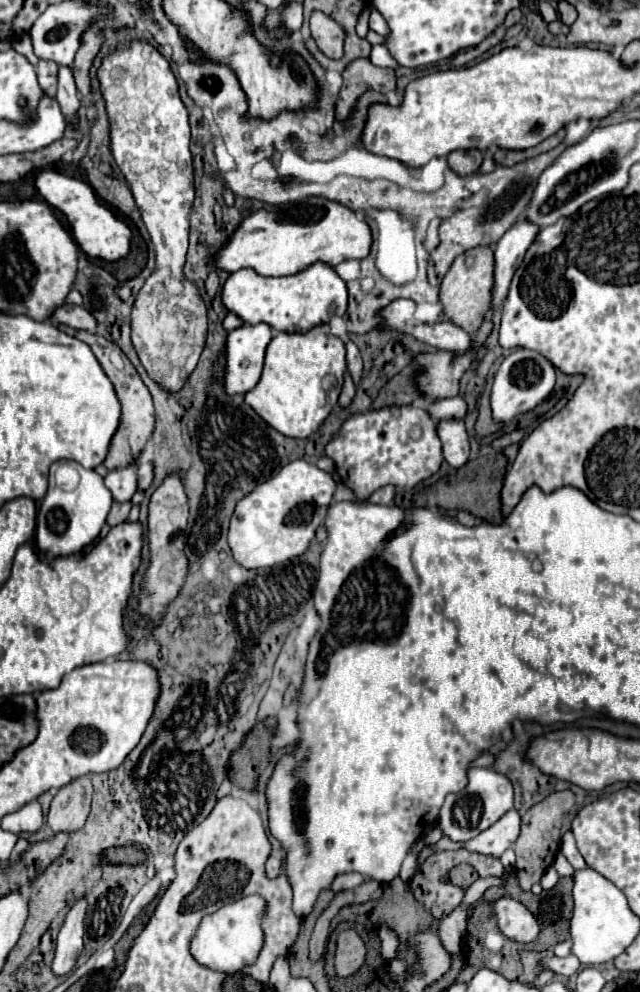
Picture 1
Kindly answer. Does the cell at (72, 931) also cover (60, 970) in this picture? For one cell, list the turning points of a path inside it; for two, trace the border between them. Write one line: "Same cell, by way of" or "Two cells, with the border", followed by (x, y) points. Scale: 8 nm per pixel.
Same cell, by way of (63, 949)

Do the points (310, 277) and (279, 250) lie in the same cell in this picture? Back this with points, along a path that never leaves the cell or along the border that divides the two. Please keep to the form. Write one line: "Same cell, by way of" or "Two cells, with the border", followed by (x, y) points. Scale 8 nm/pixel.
Two cells, with the border (280, 277), (297, 274), (297, 272), (301, 272), (301, 270), (310, 266), (313, 262), (323, 262)

